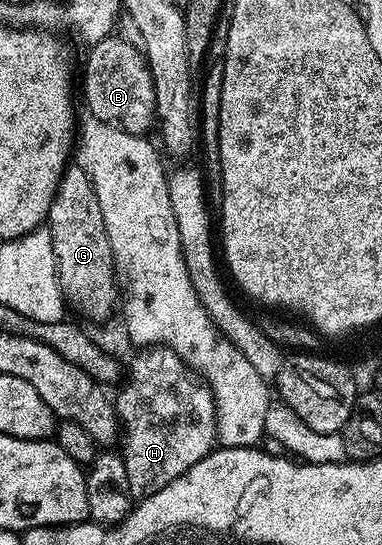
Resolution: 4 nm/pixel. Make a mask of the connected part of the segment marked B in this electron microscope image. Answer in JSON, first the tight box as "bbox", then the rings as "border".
{"bbox":[84,35,157,136],"border":[[[113,35],[102,43],[91,46],[87,53],[88,58],[84,61],[84,101],[88,104],[87,112],[102,123],[118,127],[130,135],[145,136],[151,125],[153,128],[157,115],[152,74],[148,72],[148,63],[144,60],[143,52],[137,46],[126,43],[120,36]]]}

